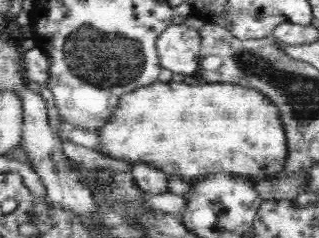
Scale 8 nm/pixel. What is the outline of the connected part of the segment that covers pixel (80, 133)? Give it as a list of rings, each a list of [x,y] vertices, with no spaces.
[[[41,84],[40,90],[40,93],[43,93],[43,100],[49,106],[50,125],[54,130],[57,129],[59,137],[63,139],[67,138],[74,144],[92,149],[95,152],[101,152],[102,144],[97,133],[89,132],[77,126],[71,126],[71,124],[61,122],[61,116],[59,116],[59,112],[57,112],[57,104],[55,104],[55,99],[51,91],[47,89],[47,84]]]

